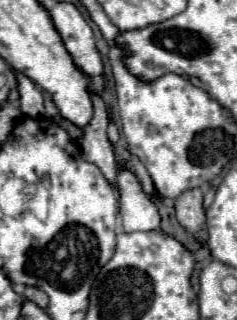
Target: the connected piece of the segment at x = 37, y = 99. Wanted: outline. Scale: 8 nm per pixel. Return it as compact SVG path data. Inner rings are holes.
M17 74L19 78L19 104L21 112L25 116L43 116L43 94L37 90L37 86L23 74Z

